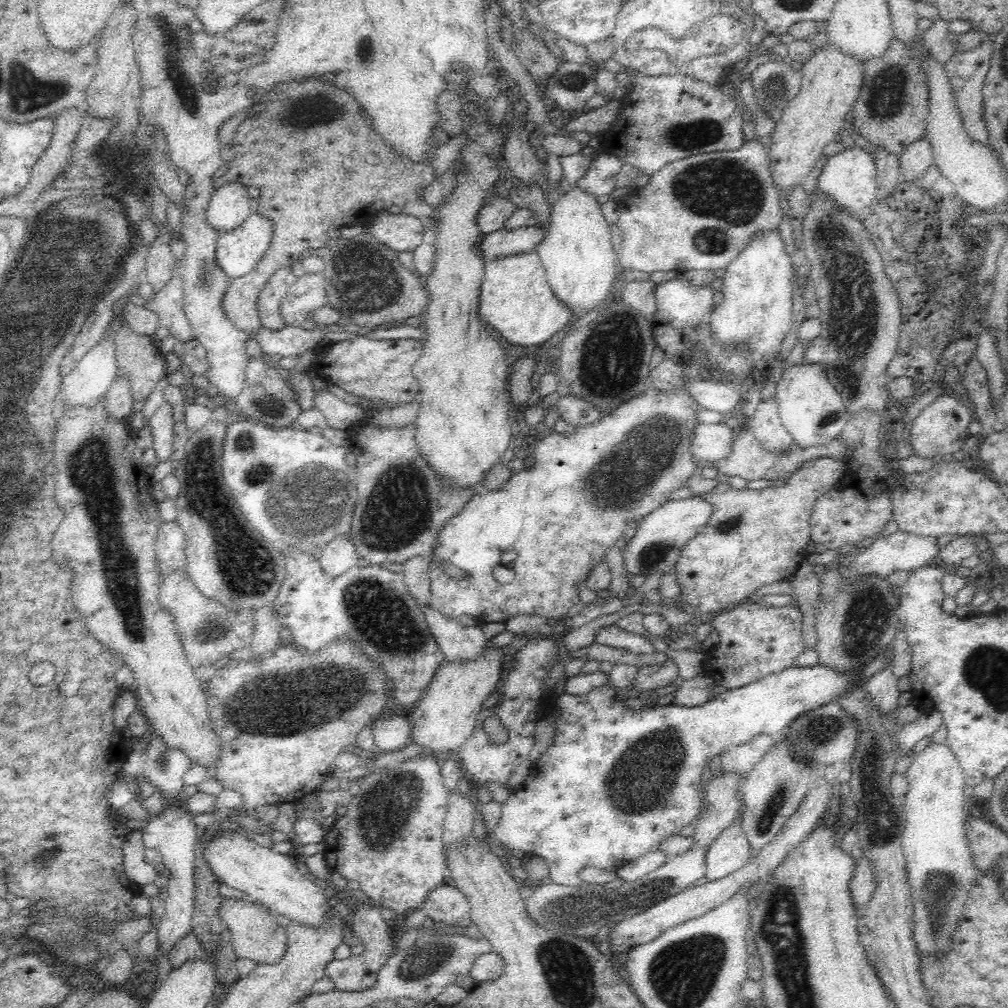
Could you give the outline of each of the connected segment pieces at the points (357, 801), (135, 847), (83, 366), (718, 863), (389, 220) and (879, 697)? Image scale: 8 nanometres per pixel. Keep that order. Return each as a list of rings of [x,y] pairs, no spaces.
[[[417,756],[402,762],[398,768],[394,768],[392,772],[388,772],[388,780],[380,782],[380,774],[372,774],[368,778],[364,778],[360,783],[357,793],[352,796],[349,803],[346,805],[346,811],[342,816],[338,816],[331,826],[330,830],[326,832],[322,842],[326,845],[322,852],[326,861],[326,866],[333,874],[338,874],[346,880],[356,880],[359,882],[358,892],[370,901],[374,907],[383,907],[393,910],[395,914],[403,914],[411,912],[412,910],[422,906],[430,891],[434,888],[446,883],[447,862],[444,851],[442,851],[443,844],[441,835],[443,834],[444,819],[447,815],[447,808],[449,802],[449,794],[442,782],[442,775],[440,774],[442,759],[437,759],[436,756]]]
[[[130,831],[122,851],[122,866],[128,881],[144,886],[156,880],[156,865],[148,863],[144,858],[146,854],[141,832]]]
[[[104,339],[96,348],[92,348],[78,366],[68,374],[58,392],[58,402],[64,404],[82,404],[94,406],[110,388],[110,382],[116,376],[115,345],[110,339]]]
[[[735,822],[706,848],[705,877],[715,881],[742,868],[750,857],[750,845],[740,824]]]
[[[379,212],[367,227],[369,234],[384,247],[396,252],[414,251],[423,244],[425,234],[422,220],[414,216]]]
[[[888,652],[884,668],[874,672],[866,683],[866,689],[872,694],[874,701],[878,702],[883,713],[900,709],[898,702],[901,691],[897,688],[898,677],[892,671],[894,666],[892,658],[893,654]]]

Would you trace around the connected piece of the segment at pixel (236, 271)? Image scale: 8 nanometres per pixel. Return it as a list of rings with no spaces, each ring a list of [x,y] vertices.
[[[252,212],[242,226],[217,240],[214,263],[231,280],[248,275],[270,247],[272,236],[271,221]]]

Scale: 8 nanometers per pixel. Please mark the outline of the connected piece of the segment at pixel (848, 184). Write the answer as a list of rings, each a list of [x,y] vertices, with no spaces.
[[[859,146],[844,149],[838,154],[827,156],[825,164],[817,177],[816,193],[828,195],[832,201],[851,216],[860,216],[863,211],[869,211],[875,204],[877,193],[876,180],[876,163],[866,152]]]

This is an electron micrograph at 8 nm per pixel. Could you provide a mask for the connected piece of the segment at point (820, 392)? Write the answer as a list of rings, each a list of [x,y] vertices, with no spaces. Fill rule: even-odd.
[[[803,363],[788,367],[776,384],[774,399],[778,405],[780,420],[798,447],[810,448],[828,444],[844,430],[850,418],[838,391],[826,379],[826,371],[822,366]]]

